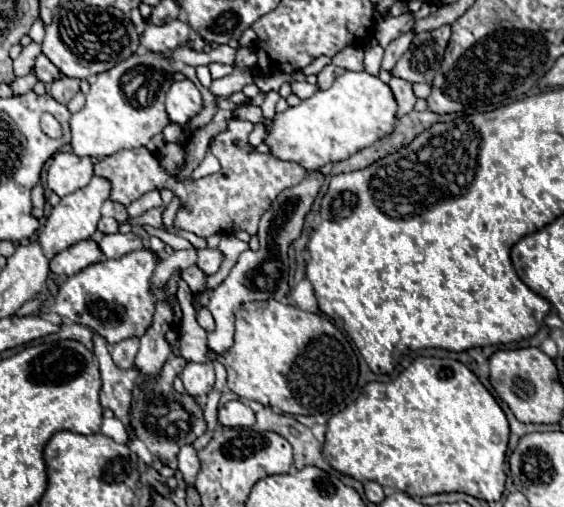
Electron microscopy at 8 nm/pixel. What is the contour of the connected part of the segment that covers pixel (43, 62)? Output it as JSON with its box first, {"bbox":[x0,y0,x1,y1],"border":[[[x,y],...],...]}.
{"bbox":[34,54,62,82],"border":[[[40,54],[38,58],[36,58],[36,66],[34,66],[34,74],[42,80],[42,82],[54,82],[54,80],[58,80],[62,74],[60,74],[60,70],[44,56],[44,54]]]}

